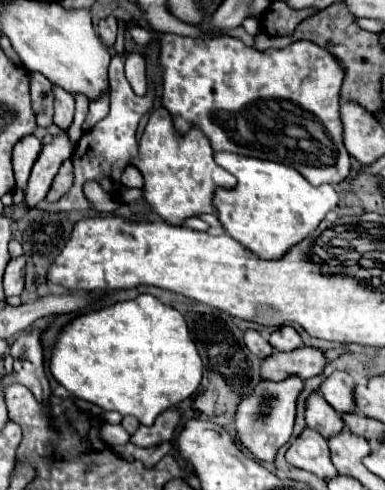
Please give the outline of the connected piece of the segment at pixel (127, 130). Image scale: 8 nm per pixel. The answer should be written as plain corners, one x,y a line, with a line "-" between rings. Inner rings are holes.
127,53
123,55
113,55
111,57
111,63
109,63
109,85
111,85
111,109
109,113
89,131
83,133
83,137
79,139
77,147
75,147
75,153
71,157
73,161
73,167
75,167
75,183
71,187
71,191
67,195
63,195
59,201
55,203
49,203
49,201
41,201
37,203
37,209
41,211
49,211
49,213
57,213
57,211
73,211
73,209
91,209
91,201
85,197
83,193
83,187
87,181
97,181
103,191
107,195
119,195
121,191
121,173
127,165
131,165
131,161
139,155
139,145
137,145
137,125
141,121
141,117
153,107
153,85
147,85
147,93
143,97
135,95
127,77
125,77
125,71
123,71
123,65
125,65
125,59
127,59

